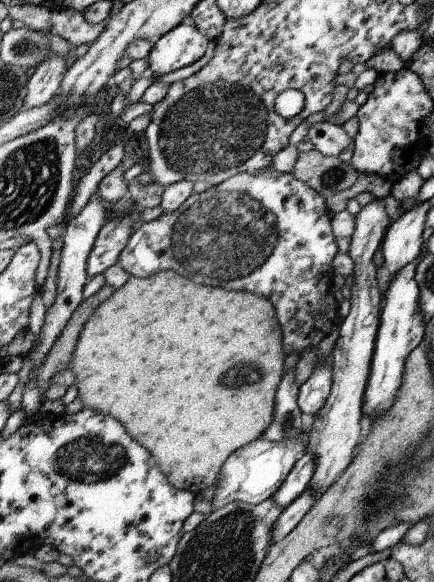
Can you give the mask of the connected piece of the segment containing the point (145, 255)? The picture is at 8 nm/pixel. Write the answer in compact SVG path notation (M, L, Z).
M267 167L253 175L244 173L235 174L216 186L210 186L202 193L193 192L175 211L164 212L155 220L143 222L130 235L125 249L119 254L118 265L129 276L146 278L158 271L173 270L179 275L189 277L189 279L193 279L197 283L203 283L203 285L213 285L213 287L223 287L223 289L243 289L243 291L251 291L255 295L268 299L275 308L276 318L281 326L284 353L288 356L291 353L299 352L302 356L305 349L314 349L317 354L315 370L332 355L337 338L339 337L340 325L343 321L343 318L337 311L338 302L335 300L332 291L332 282L335 275L332 263L335 254L339 251L338 243L332 232L331 216L329 208L326 206L325 198L321 197L314 189L305 185L302 181L299 181L292 173L281 173L273 167Z

